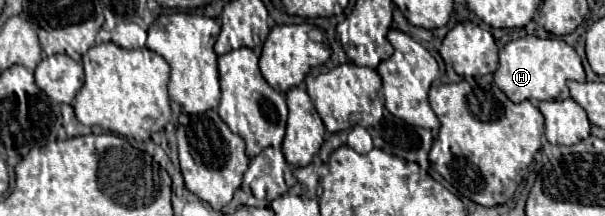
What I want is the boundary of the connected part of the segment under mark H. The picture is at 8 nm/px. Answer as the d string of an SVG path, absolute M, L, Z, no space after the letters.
M534 35L510 41L500 51L500 67L494 73L494 83L506 93L506 97L512 103L520 103L526 99L528 101L554 101L558 99L568 79L574 79L578 83L584 81L584 67L574 47L570 47L566 41L558 37L540 39Z

